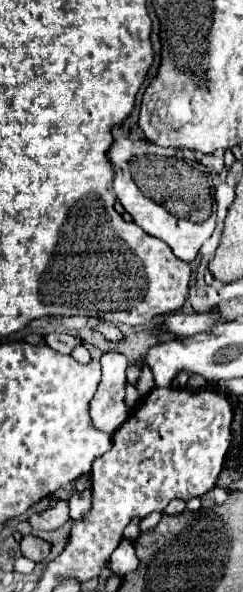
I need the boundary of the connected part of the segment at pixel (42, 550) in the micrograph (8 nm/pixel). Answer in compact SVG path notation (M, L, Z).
M34 535L24 536L20 545L22 545L22 555L26 559L32 559L34 563L44 561L48 557L48 553L52 551L52 545L48 541L44 541L44 539Z

